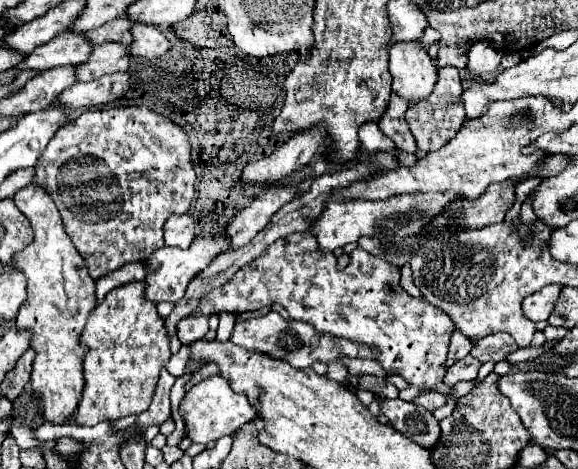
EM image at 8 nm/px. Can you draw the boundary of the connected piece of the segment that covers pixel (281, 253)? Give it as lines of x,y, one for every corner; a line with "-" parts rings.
310,231
290,233
268,245
260,257
236,271
224,287
204,295
198,309
180,319
176,335
182,345
188,345
208,333
210,315
224,311
246,313
280,303
292,319
306,321
320,333
376,345
380,349
378,363
388,373
404,377
412,387
430,389
432,385
442,383
446,373
442,365
455,329
450,317
428,301
410,297
398,285
400,271
396,265
386,263
360,247
354,249
350,257
350,265
340,271
332,251
318,249
316,237

